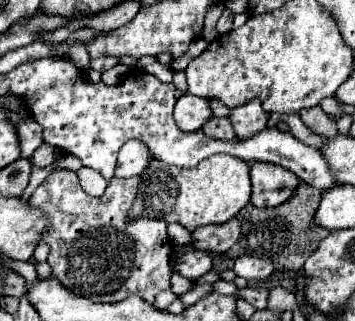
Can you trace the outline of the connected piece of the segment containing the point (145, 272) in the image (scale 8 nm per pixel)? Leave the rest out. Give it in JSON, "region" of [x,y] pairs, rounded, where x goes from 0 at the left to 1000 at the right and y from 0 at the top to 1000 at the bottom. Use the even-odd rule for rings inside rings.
{"region":[[[146,530],[141,548],[96,592],[90,617],[85,617],[85,648],[107,648],[130,667],[135,692],[141,692],[141,710],[135,723],[124,723],[113,735],[113,748],[124,748],[135,766],[141,766],[141,798],[135,798],[135,822],[146,835],[146,854],[169,872],[169,885],[180,885],[192,903],[203,903],[208,916],[220,922],[242,922],[248,935],[259,941],[332,941],[332,935],[349,935],[372,916],[394,922],[400,935],[411,935],[417,947],[434,947],[434,928],[445,910],[456,903],[473,903],[479,897],[479,854],[485,854],[485,835],[479,835],[479,798],[485,798],[485,760],[473,748],[473,729],[468,729],[468,692],[462,685],[445,685],[445,679],[411,679],[411,673],[389,673],[383,685],[361,685],[361,660],[383,623],[383,598],[389,598],[389,573],[394,573],[394,555],[315,555],[299,598],[282,611],[282,617],[265,617],[254,604],[242,604],[231,592],[231,579],[220,573],[220,548],[208,530]]]}

